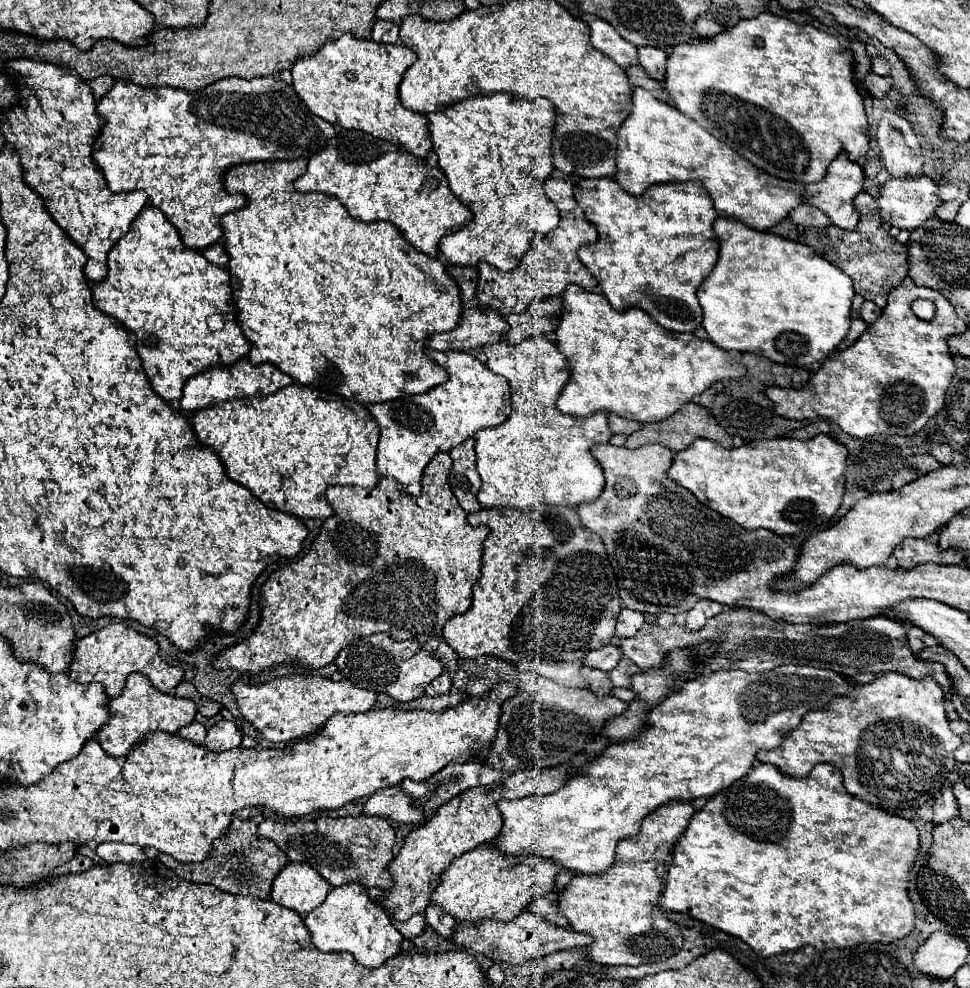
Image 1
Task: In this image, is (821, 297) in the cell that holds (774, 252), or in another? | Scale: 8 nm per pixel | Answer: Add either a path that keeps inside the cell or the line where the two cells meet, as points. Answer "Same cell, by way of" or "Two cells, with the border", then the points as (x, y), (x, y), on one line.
Same cell, by way of (794, 279)

